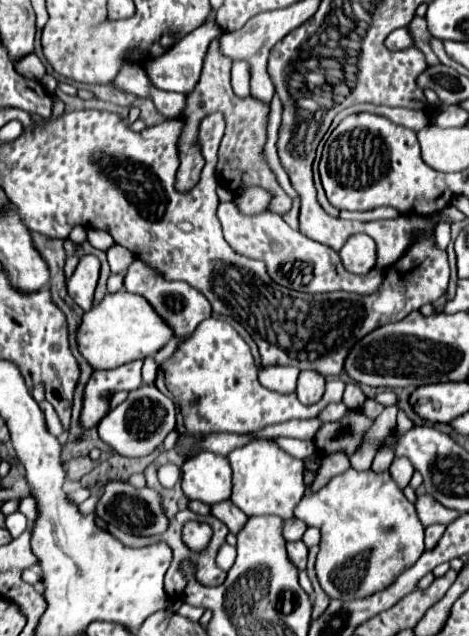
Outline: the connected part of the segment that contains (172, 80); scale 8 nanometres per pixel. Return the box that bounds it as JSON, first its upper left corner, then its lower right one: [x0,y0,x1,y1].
[143,17,221,95]

